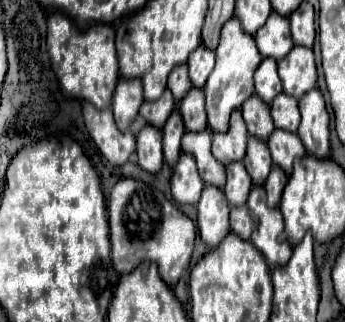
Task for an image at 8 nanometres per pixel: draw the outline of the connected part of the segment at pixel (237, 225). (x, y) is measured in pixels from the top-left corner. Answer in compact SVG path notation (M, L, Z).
M243 204L239 208L231 208L231 230L235 234L239 234L241 238L249 240L251 236L251 230L253 230L253 222L251 222L251 214L249 214L249 208Z

